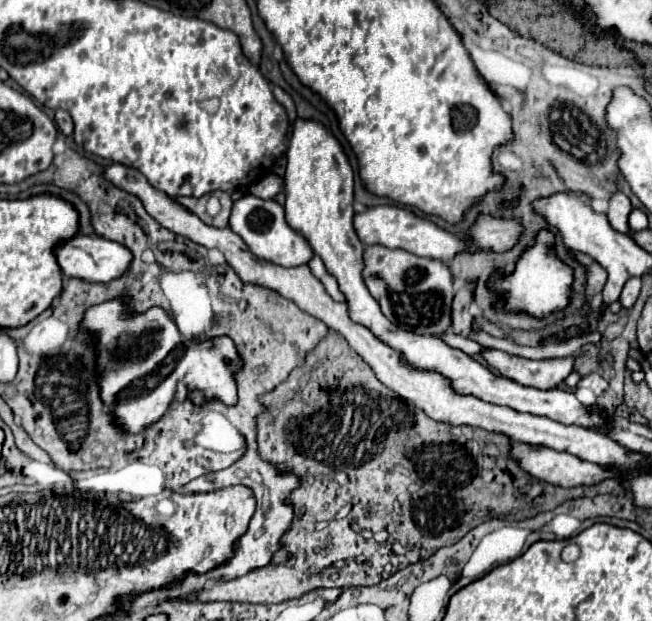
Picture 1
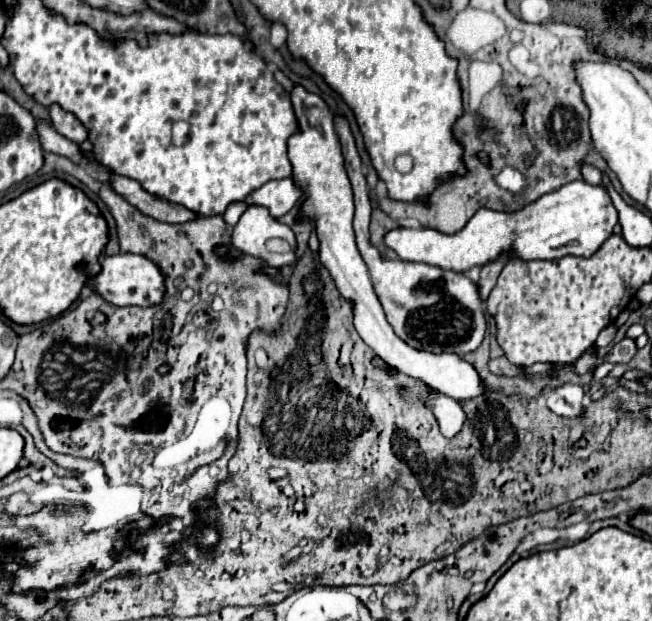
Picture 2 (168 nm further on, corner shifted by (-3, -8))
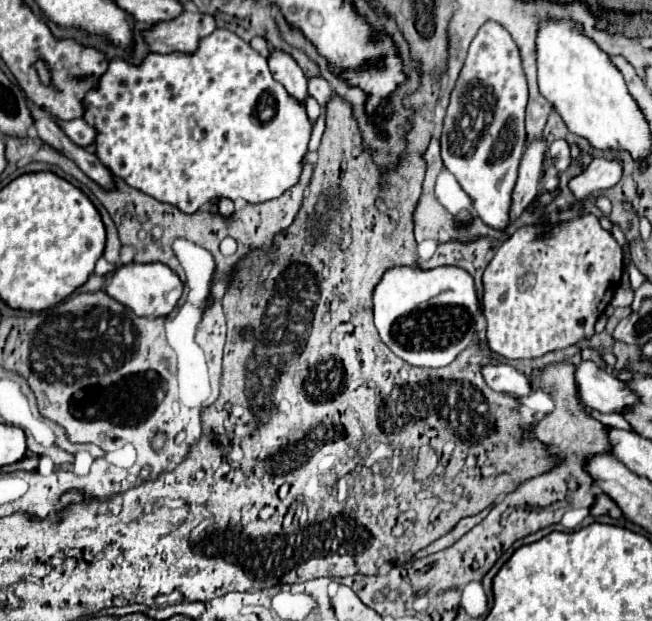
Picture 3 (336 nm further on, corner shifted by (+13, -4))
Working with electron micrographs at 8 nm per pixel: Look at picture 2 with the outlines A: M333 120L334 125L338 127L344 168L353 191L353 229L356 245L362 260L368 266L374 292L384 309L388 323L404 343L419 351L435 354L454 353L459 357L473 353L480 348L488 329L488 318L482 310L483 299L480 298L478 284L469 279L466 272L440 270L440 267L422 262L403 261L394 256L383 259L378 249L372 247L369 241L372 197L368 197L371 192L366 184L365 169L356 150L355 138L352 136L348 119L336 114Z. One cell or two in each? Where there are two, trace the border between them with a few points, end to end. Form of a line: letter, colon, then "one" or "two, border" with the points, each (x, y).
A: one

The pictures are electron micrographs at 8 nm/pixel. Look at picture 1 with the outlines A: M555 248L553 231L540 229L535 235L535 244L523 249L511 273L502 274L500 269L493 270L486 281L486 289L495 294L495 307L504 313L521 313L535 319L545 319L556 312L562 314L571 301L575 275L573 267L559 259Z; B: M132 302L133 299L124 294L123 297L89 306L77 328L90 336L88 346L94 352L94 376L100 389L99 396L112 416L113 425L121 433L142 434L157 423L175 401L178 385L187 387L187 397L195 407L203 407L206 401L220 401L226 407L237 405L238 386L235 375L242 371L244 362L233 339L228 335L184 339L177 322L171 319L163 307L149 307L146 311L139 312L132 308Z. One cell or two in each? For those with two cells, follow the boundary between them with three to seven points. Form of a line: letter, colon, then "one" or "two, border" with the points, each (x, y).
A: one
B: one

